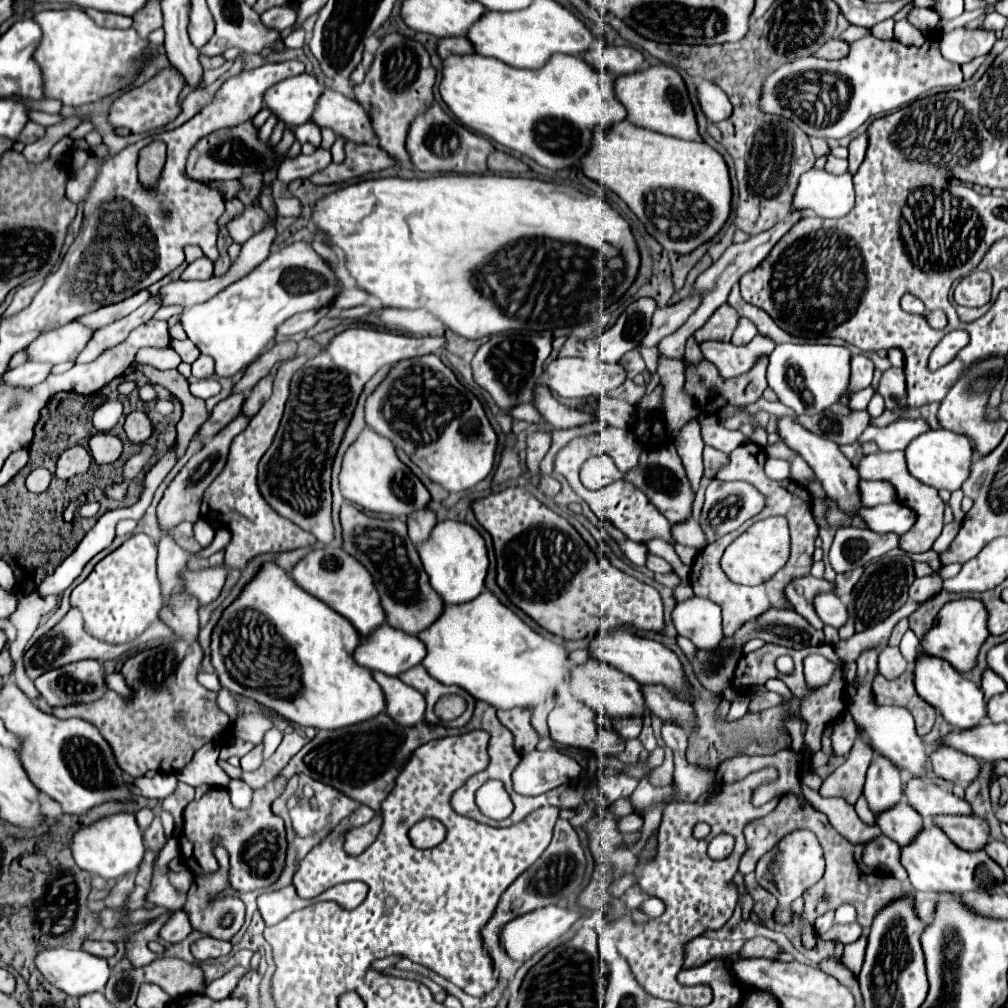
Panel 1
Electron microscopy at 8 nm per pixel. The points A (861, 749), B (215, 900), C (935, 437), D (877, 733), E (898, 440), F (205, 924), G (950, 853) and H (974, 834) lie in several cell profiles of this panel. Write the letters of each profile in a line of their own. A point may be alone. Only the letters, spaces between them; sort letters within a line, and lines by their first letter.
A
B F
C
D
E
G
H

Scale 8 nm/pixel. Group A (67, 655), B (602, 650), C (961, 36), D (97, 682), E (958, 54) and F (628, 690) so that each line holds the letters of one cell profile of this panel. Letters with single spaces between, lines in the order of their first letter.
A
B
C E
D
F

